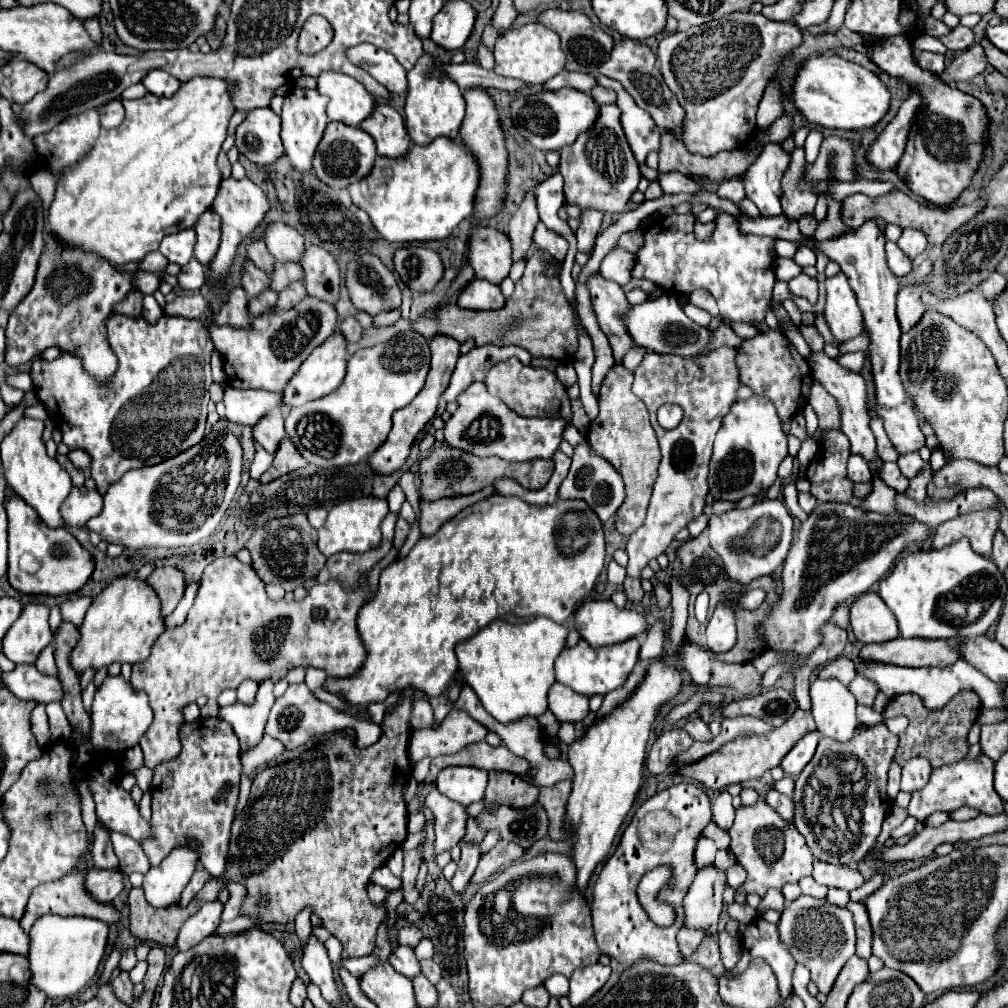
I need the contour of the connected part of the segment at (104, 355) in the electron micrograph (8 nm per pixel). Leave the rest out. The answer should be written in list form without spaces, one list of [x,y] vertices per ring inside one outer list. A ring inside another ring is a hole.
[[[45,232],[45,252],[39,260],[35,284],[9,316],[5,362],[19,366],[37,358],[43,350],[57,346],[61,352],[75,352],[83,370],[99,384],[109,384],[119,362],[107,342],[107,318],[113,316],[113,306],[123,302],[133,288],[133,274],[119,270],[93,252],[67,250],[51,232]]]

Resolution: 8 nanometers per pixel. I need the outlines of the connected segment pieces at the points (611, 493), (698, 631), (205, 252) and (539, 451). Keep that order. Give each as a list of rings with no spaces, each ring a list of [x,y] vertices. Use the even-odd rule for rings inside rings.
[[[583,440],[581,444],[575,446],[573,464],[559,488],[559,498],[583,498],[587,504],[591,504],[591,508],[595,508],[601,522],[607,522],[625,500],[625,484],[621,474],[611,466],[611,462],[597,456],[595,450],[589,446],[589,442]]]
[[[689,606],[689,620],[687,620],[687,638],[693,642],[697,638],[697,644],[705,644],[705,624],[699,624],[693,616],[693,606]]]
[[[207,210],[199,224],[195,224],[197,244],[195,244],[195,258],[207,268],[215,258],[221,242],[221,216],[215,210]]]
[[[483,382],[471,384],[463,396],[459,396],[457,412],[445,422],[445,442],[451,448],[459,448],[467,454],[489,458],[499,456],[503,460],[519,462],[533,458],[551,458],[559,448],[567,420],[559,418],[523,418],[507,408],[499,398],[487,392]]]

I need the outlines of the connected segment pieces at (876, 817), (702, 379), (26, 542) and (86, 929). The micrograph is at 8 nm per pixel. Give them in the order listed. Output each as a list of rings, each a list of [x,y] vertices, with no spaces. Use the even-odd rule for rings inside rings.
[[[885,724],[869,726],[863,734],[855,734],[847,742],[827,736],[819,740],[813,760],[795,780],[795,816],[791,820],[817,860],[851,866],[865,858],[891,808],[885,786],[897,742],[899,738]]]
[[[721,346],[709,352],[709,356],[695,356],[691,360],[683,360],[673,354],[649,352],[635,370],[633,392],[649,408],[663,460],[659,464],[659,478],[653,486],[647,520],[627,542],[629,564],[625,570],[629,578],[641,578],[641,570],[649,564],[649,560],[663,554],[675,534],[705,512],[713,440],[721,420],[737,402],[737,390],[741,386],[735,362],[737,354],[739,350],[729,346]],[[663,404],[677,404],[683,408],[683,420],[673,430],[665,430],[657,422],[657,408]]]
[[[17,494],[5,496],[5,512],[9,518],[9,584],[23,594],[71,594],[77,592],[93,572],[91,554],[79,546],[79,542],[65,530],[53,530],[39,520],[39,514]],[[31,558],[31,566],[23,570],[21,560]]]
[[[41,916],[29,932],[29,970],[31,984],[47,994],[47,998],[71,998],[97,974],[107,944],[109,924],[83,916]]]

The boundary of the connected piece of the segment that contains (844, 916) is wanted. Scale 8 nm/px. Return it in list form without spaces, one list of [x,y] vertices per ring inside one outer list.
[[[799,896],[783,910],[779,932],[783,936],[783,942],[789,944],[791,956],[797,962],[807,964],[811,970],[811,980],[823,994],[829,994],[839,976],[839,970],[855,954],[855,928],[851,912],[847,912],[847,908],[831,906],[825,900]]]

